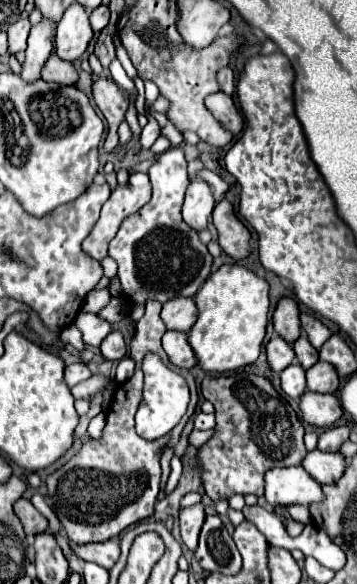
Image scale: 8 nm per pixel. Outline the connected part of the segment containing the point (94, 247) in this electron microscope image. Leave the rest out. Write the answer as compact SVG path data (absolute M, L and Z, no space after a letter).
M134 172L126 187L116 187L110 199L104 203L98 223L82 241L84 253L96 261L102 261L108 255L108 243L114 239L124 217L144 207L150 201L150 195L152 185L146 173Z

